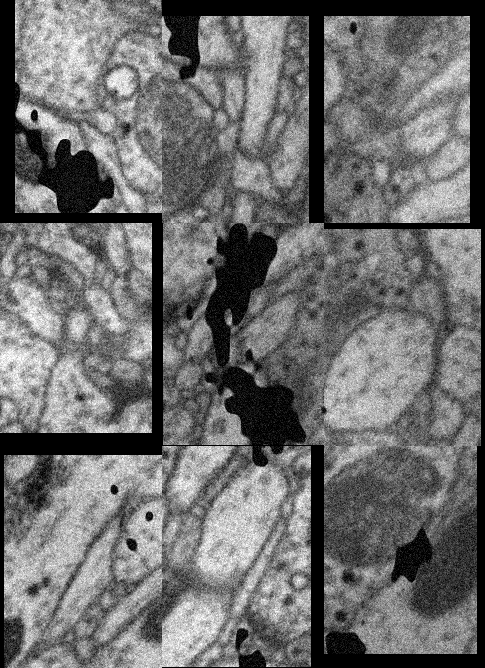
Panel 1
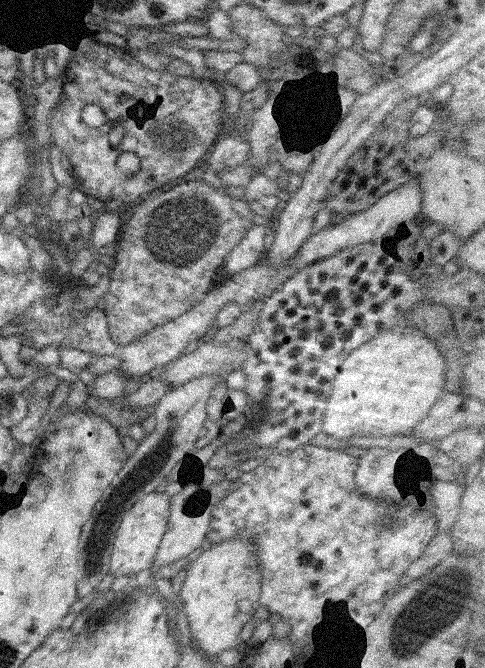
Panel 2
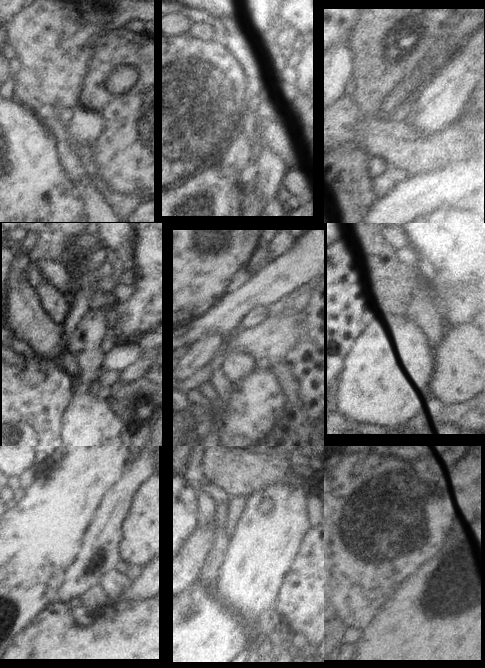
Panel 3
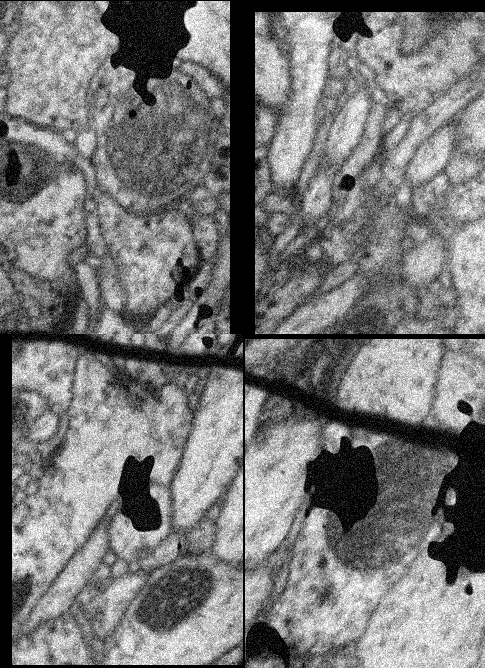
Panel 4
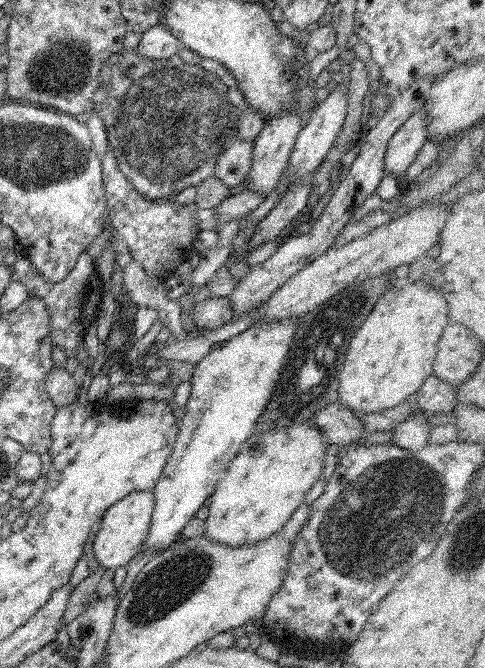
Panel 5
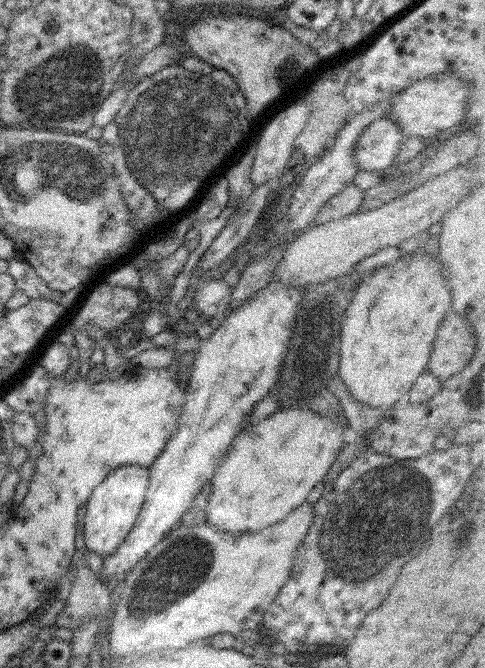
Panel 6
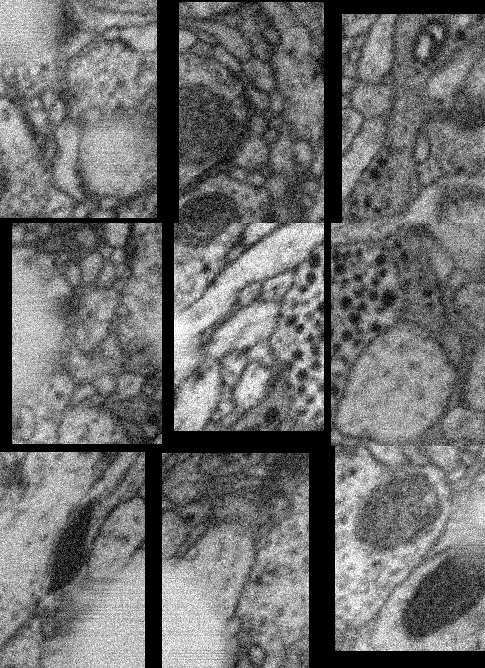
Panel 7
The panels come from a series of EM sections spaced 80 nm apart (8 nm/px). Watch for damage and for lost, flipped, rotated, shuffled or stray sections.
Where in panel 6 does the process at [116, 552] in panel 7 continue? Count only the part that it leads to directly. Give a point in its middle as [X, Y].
[110, 513]

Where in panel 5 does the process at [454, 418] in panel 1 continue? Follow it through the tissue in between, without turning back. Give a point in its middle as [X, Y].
[435, 396]

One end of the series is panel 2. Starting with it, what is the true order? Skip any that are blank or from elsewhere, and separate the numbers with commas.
2, 7, 3, 1, 4, 5, 6

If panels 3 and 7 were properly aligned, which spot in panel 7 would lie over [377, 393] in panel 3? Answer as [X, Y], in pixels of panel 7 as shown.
[383, 404]

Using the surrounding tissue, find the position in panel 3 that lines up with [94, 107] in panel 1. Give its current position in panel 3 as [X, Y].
[87, 109]

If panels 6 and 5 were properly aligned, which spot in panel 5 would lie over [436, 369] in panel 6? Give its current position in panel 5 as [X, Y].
[440, 368]

